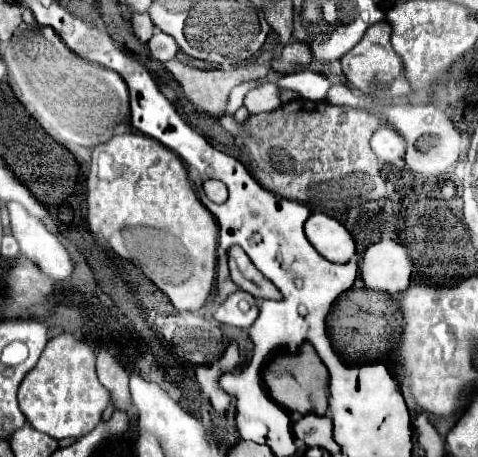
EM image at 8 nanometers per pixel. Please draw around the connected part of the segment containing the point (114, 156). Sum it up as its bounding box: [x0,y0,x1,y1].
[87,133,219,311]

